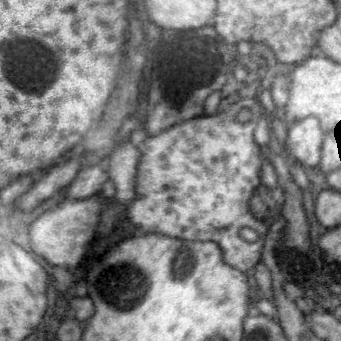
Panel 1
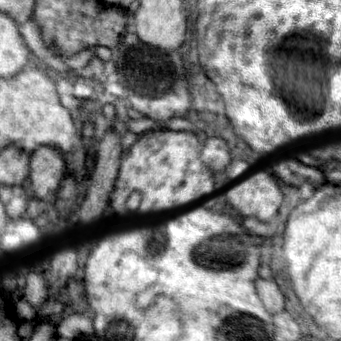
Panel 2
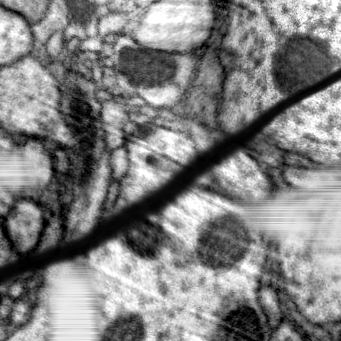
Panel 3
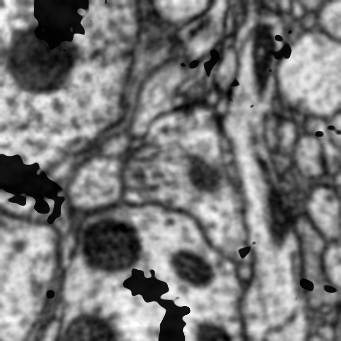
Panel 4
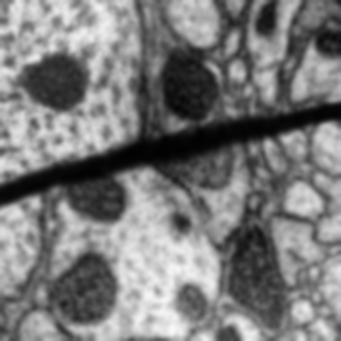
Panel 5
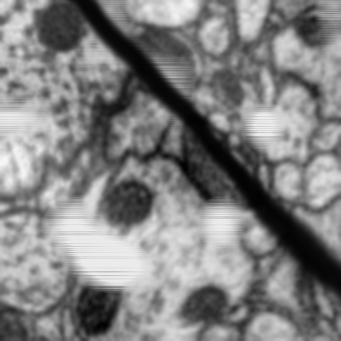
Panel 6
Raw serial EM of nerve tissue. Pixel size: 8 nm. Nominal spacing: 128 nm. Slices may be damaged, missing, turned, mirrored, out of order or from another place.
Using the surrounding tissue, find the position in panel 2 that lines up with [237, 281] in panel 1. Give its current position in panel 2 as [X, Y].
[99, 263]

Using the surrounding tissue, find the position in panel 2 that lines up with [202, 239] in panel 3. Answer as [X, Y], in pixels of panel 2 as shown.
[201, 240]

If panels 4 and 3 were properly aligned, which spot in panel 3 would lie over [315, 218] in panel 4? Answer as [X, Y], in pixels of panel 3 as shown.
[40, 235]

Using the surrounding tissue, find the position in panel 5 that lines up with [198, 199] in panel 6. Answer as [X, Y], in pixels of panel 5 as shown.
[168, 181]

